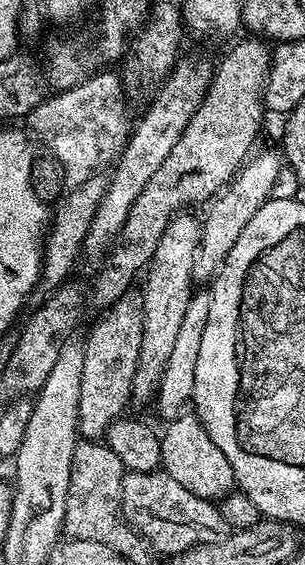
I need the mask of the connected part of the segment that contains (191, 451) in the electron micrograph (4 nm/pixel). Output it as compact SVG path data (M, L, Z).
M182 412L169 423L165 431L161 431L162 464L161 469L176 480L176 484L184 484L188 492L207 500L221 500L235 489L232 464L228 464L228 456L216 448L216 444L208 436L206 426L194 412Z

